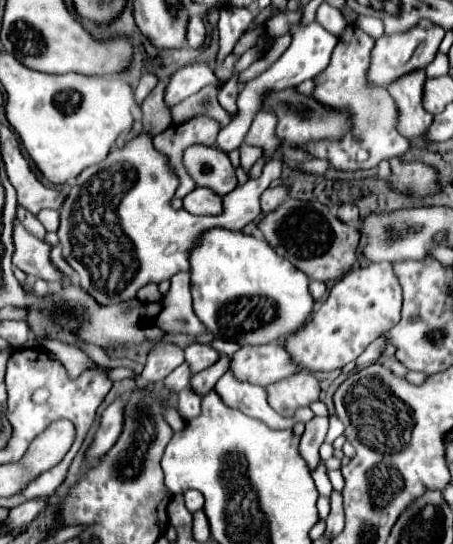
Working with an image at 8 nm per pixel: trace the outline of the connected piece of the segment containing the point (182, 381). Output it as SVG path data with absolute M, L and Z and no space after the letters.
M181 364L179 368L175 368L165 380L163 380L163 388L171 394L187 388L189 384L189 378L191 378L191 372L189 372L189 366L187 364Z

